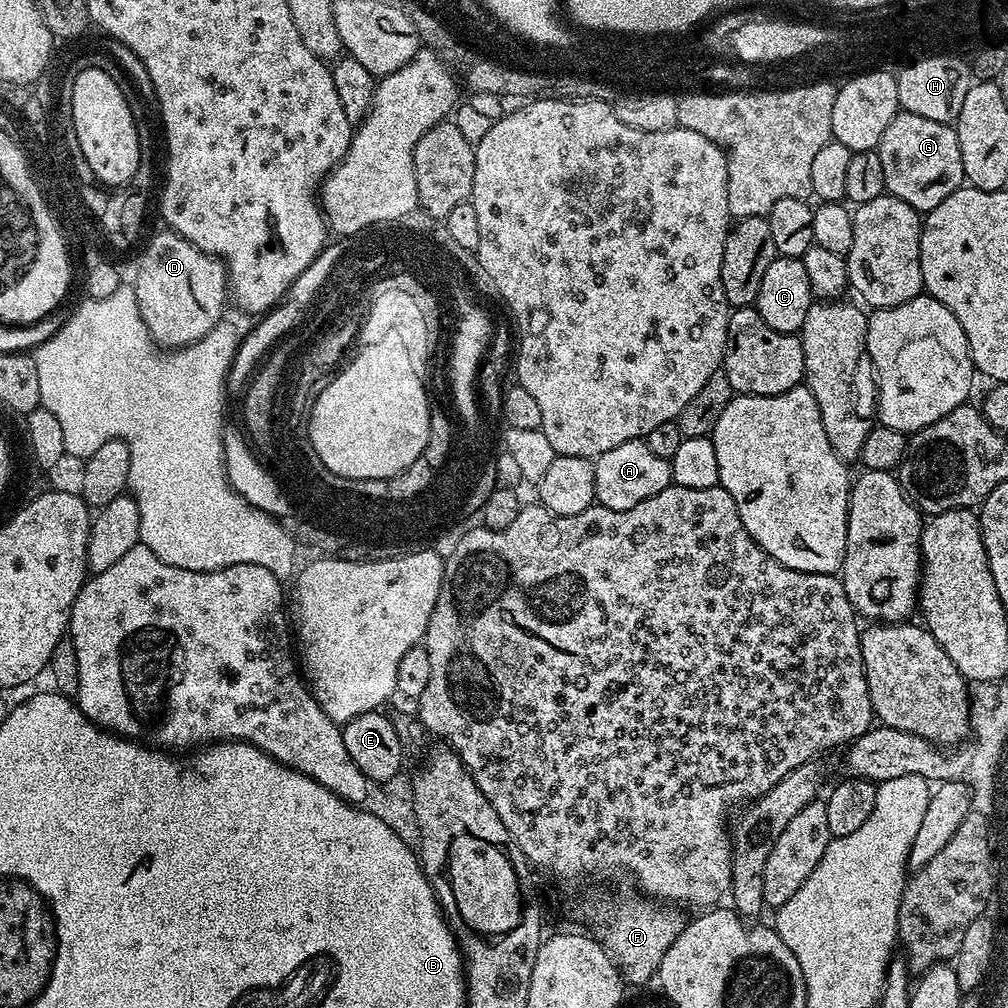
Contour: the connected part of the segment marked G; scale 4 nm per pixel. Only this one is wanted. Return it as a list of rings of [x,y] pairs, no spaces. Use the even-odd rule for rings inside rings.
[[[899,111],[886,126],[878,149],[882,158],[882,174],[886,174],[886,189],[921,214],[938,206],[964,183],[962,150],[958,150],[958,134],[952,124],[930,122],[922,114]]]

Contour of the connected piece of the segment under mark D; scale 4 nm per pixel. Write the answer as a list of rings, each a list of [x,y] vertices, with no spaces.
[[[163,230],[144,248],[140,256],[140,269],[136,272],[134,287],[140,317],[146,322],[148,332],[157,345],[168,350],[185,348],[187,344],[200,340],[206,330],[206,296],[222,296],[222,282],[228,282],[228,274],[223,260],[217,260],[214,256],[208,256],[198,249],[189,240],[179,236],[177,232]]]

